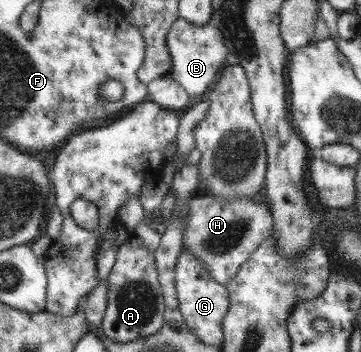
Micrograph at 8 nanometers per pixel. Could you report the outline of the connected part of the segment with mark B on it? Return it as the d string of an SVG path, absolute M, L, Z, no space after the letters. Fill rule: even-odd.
M181 17L173 22L173 26L167 33L167 47L171 53L171 61L173 61L169 76L179 81L189 96L206 94L226 66L225 60L227 60L229 49L221 34L221 30L213 24L197 25Z

